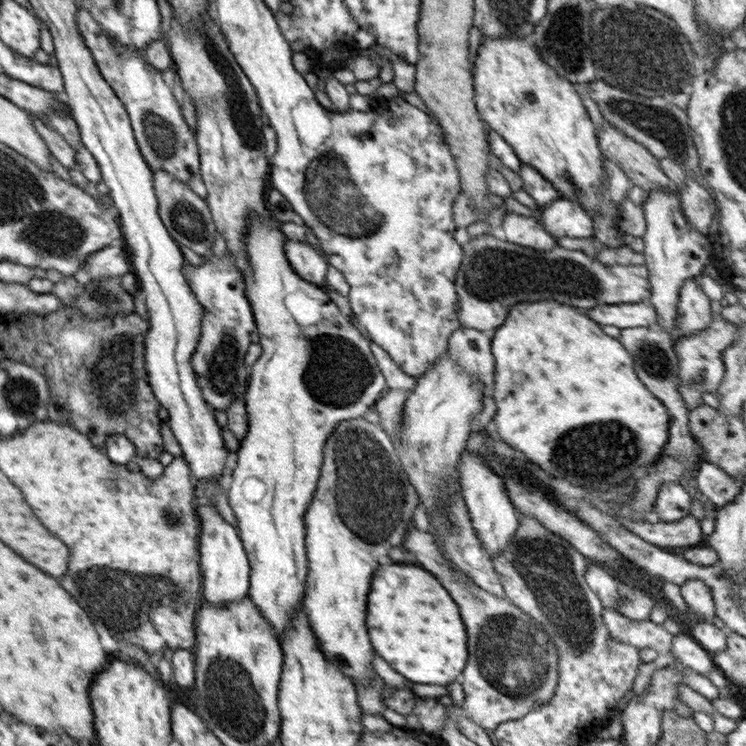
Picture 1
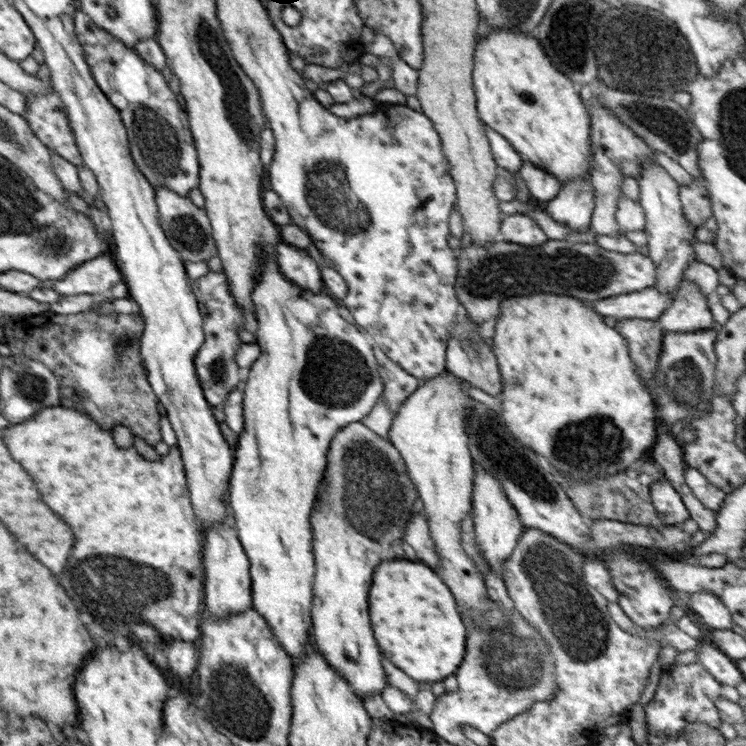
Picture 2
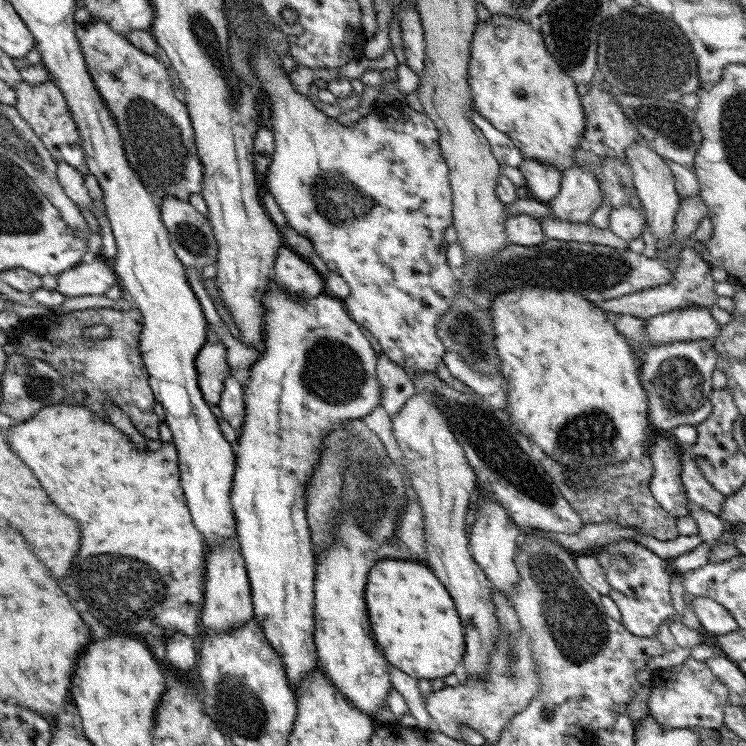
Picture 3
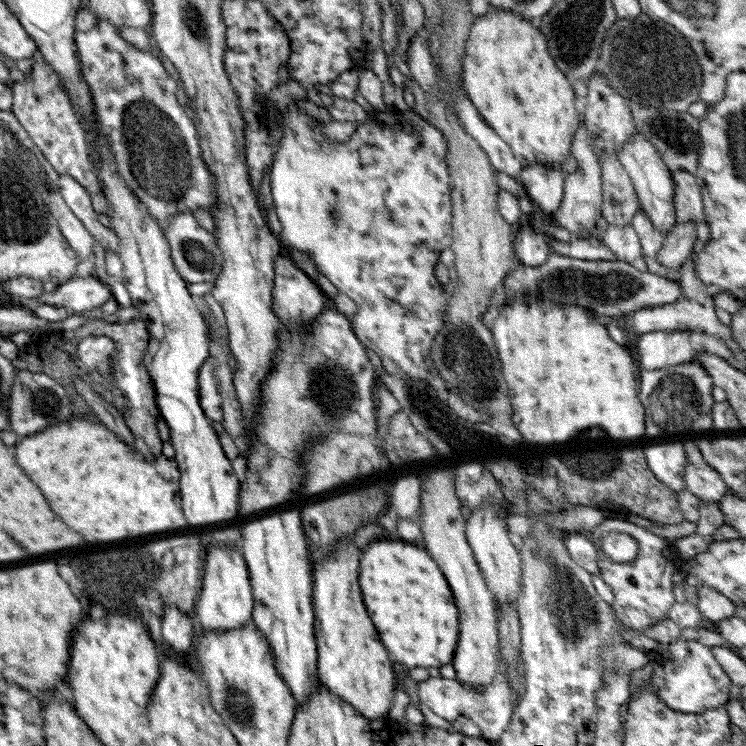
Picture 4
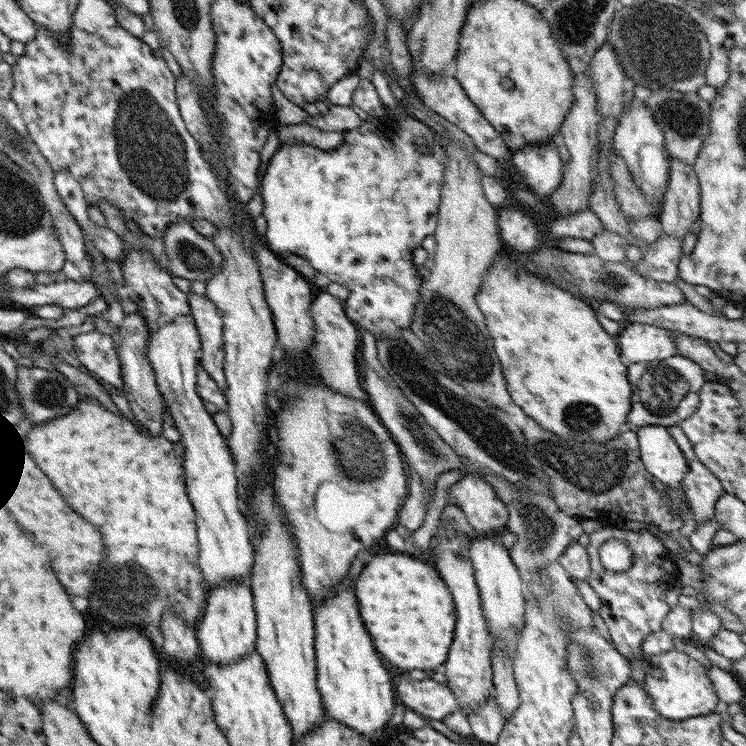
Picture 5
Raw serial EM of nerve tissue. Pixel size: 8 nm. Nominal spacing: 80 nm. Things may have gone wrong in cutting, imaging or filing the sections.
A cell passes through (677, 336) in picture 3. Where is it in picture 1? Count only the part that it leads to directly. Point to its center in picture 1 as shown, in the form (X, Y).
(694, 305)

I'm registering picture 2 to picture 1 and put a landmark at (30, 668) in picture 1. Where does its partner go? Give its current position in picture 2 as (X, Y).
(16, 667)

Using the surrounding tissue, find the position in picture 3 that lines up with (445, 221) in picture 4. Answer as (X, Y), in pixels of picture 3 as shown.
(443, 205)

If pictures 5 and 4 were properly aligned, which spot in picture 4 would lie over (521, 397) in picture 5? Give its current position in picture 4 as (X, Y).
(525, 423)

